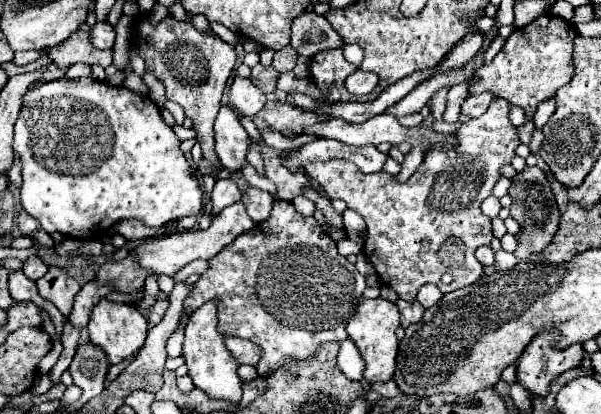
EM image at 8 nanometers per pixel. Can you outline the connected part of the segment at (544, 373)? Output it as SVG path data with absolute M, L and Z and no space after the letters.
M540 333L518 359L518 381L534 395L546 395L552 379L566 369L578 367L584 357L582 347L570 345L568 349L556 349L556 337Z

